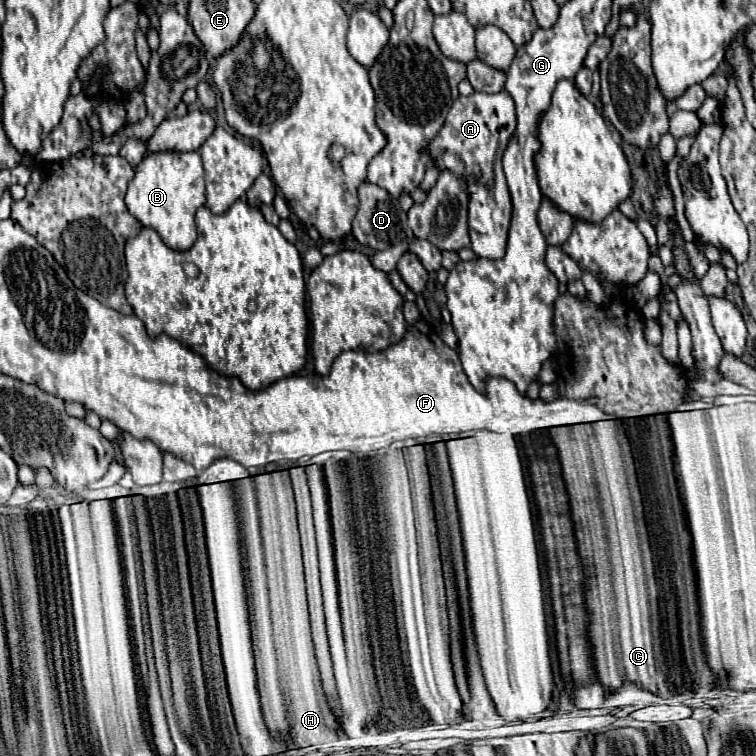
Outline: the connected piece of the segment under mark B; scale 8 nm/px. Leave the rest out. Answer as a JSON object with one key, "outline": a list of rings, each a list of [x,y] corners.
{"outline":[[[198,152],[146,154],[136,166],[134,180],[126,192],[128,212],[146,228],[154,228],[172,250],[188,250],[196,242],[194,214],[204,206],[204,168]]]}

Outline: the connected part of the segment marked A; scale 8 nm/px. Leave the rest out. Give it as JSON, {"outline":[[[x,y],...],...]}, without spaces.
{"outline":[[[504,90],[498,94],[484,94],[474,92],[472,96],[460,96],[442,130],[428,146],[428,154],[432,156],[434,164],[440,170],[452,170],[460,178],[468,178],[468,192],[470,192],[470,210],[468,210],[468,226],[470,226],[470,240],[472,250],[480,258],[498,260],[506,252],[506,236],[512,216],[512,202],[508,188],[500,188],[494,184],[494,158],[498,150],[500,134],[514,134],[516,114],[514,114],[514,100]]]}

